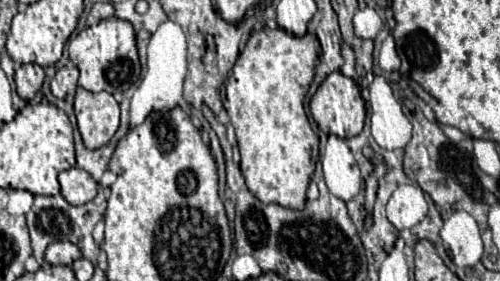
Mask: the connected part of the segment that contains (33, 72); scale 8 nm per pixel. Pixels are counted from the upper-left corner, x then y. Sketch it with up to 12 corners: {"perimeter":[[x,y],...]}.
{"perimeter":[[36,63],[16,67],[16,91],[30,101],[44,83]]}

